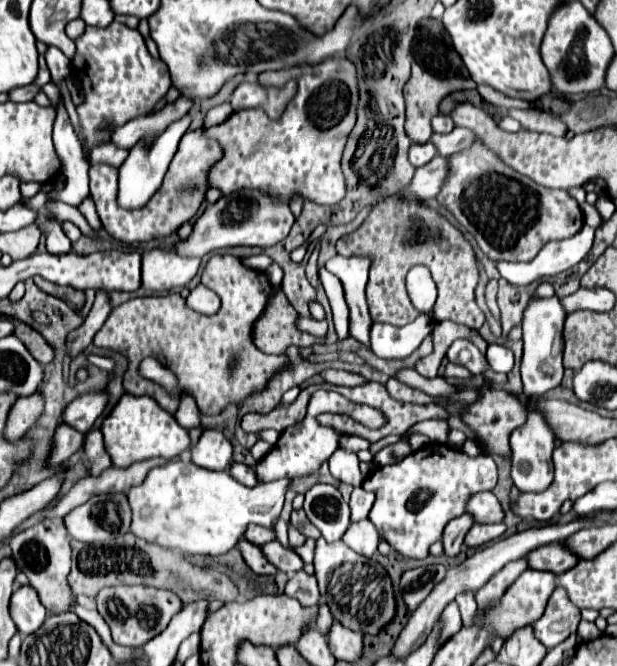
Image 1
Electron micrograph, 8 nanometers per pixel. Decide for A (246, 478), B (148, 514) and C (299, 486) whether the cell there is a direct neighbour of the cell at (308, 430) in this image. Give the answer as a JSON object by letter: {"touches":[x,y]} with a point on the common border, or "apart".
{"A":{"touches":[255,474]},"B":{"touches":[275,479]},"C":{"touches":[304,476]}}

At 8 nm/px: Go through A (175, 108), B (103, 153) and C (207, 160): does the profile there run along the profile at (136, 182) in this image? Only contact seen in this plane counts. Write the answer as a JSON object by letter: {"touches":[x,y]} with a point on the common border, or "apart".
{"A":{"touches":[157,134]},"B":{"touches":[124,159]},"C":{"touches":[159,186]}}

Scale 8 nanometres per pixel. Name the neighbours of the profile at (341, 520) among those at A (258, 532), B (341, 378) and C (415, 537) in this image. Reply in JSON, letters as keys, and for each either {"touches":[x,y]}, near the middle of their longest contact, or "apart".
{"A":"apart","B":"apart","C":"apart"}

